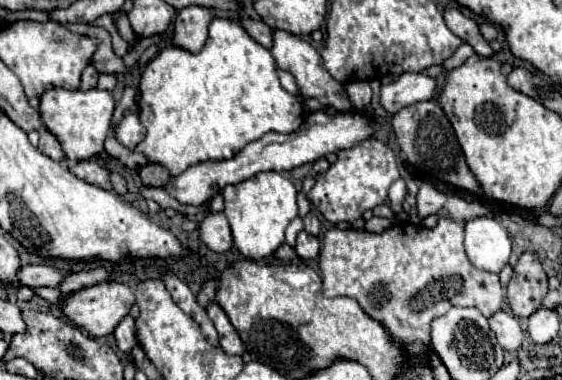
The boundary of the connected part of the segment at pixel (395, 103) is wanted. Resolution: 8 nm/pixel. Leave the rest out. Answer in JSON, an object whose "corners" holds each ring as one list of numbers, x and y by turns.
{"corners":[[402,74,398,80,380,88,380,104,388,114,396,114,404,106,430,100,434,90,434,78,424,74]]}

